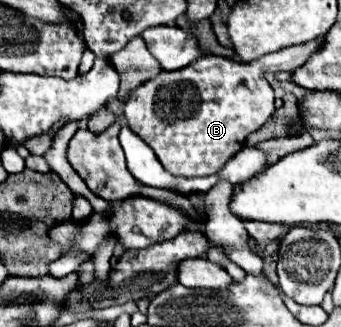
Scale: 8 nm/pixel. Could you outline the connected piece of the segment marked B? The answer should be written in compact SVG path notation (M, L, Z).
M321 39L285 47L253 63L203 55L183 69L161 71L129 95L125 103L129 129L155 151L161 165L173 175L207 177L207 173L219 173L243 148L237 143L245 143L247 135L265 125L275 111L274 92L265 73L294 71L309 59L319 43Z

